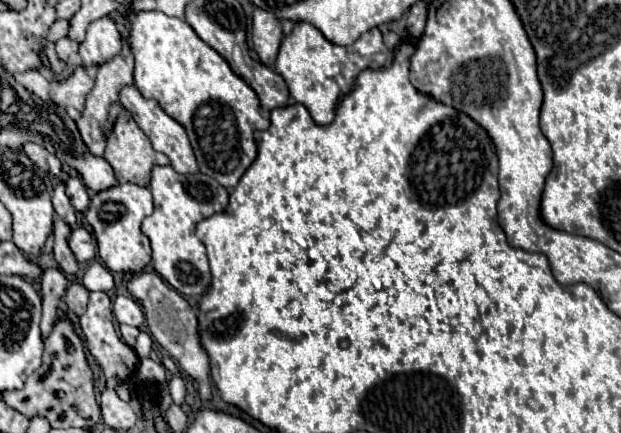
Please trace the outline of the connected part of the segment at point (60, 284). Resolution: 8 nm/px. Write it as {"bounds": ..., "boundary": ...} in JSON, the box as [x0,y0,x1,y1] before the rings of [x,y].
{"bounds":[41,269,67,335],"boundary":[[[47,269],[41,275],[41,297],[43,297],[43,319],[41,333],[49,335],[51,325],[57,321],[57,309],[61,305],[61,297],[67,291],[67,277],[61,269]]]}

